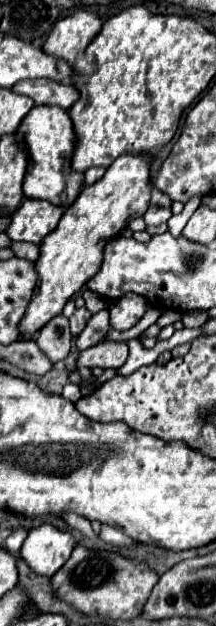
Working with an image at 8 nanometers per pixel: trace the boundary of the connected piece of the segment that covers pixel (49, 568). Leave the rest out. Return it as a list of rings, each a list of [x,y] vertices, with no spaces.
[[[41,525],[29,531],[21,547],[21,557],[33,573],[51,577],[65,565],[73,547],[75,539],[69,533],[63,533],[53,525]]]

